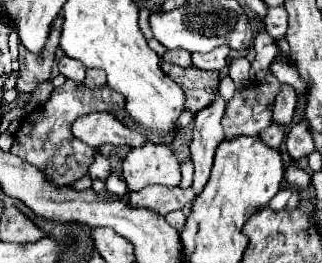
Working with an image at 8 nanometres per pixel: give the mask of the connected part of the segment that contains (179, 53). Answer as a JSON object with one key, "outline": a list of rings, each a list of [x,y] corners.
{"outline":[[[151,40],[149,42],[149,48],[159,56],[159,60],[163,62],[171,62],[171,64],[177,64],[181,68],[189,68],[193,62],[191,62],[191,54],[185,52],[185,50],[169,50],[169,48],[161,48],[161,44],[157,44],[157,40]]]}

